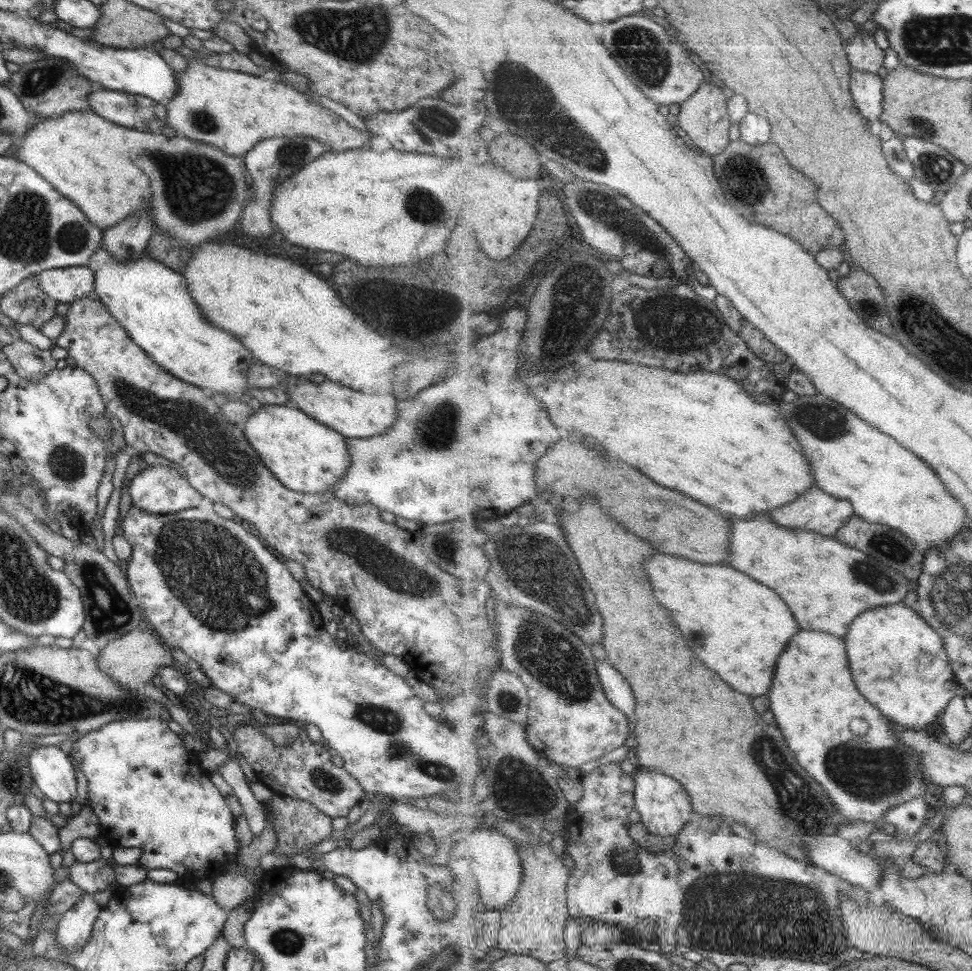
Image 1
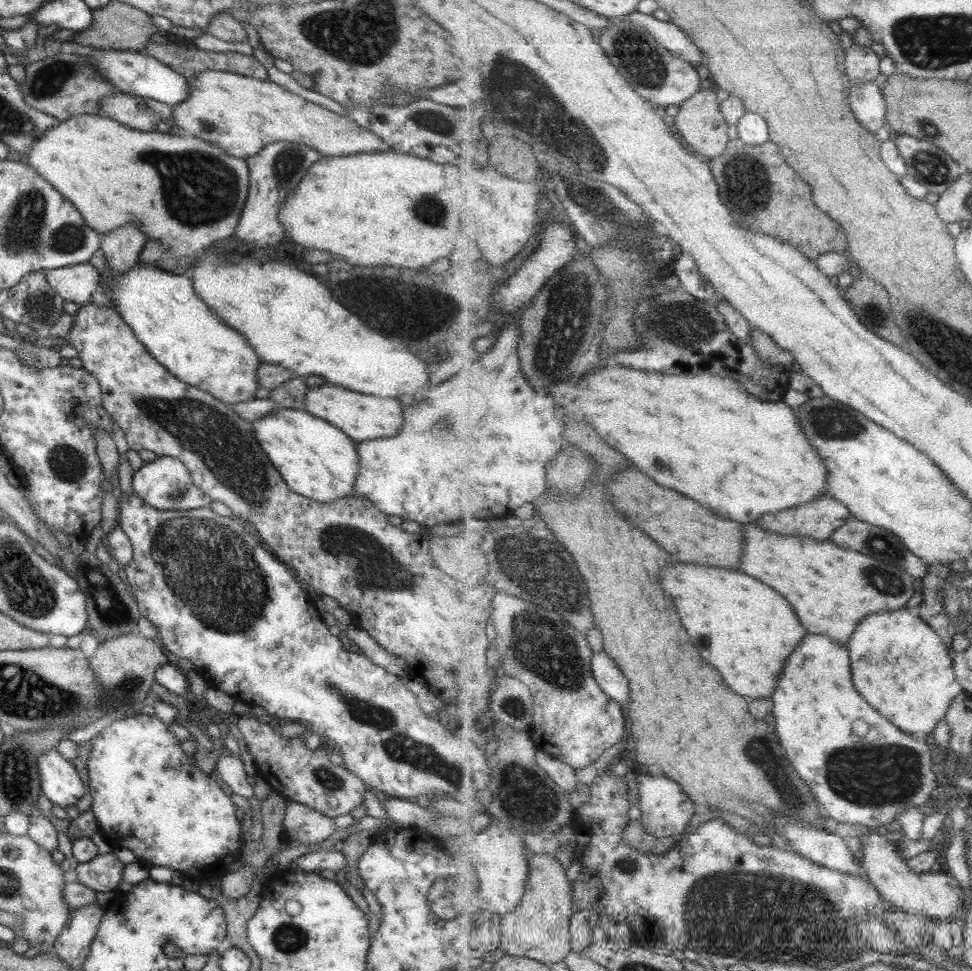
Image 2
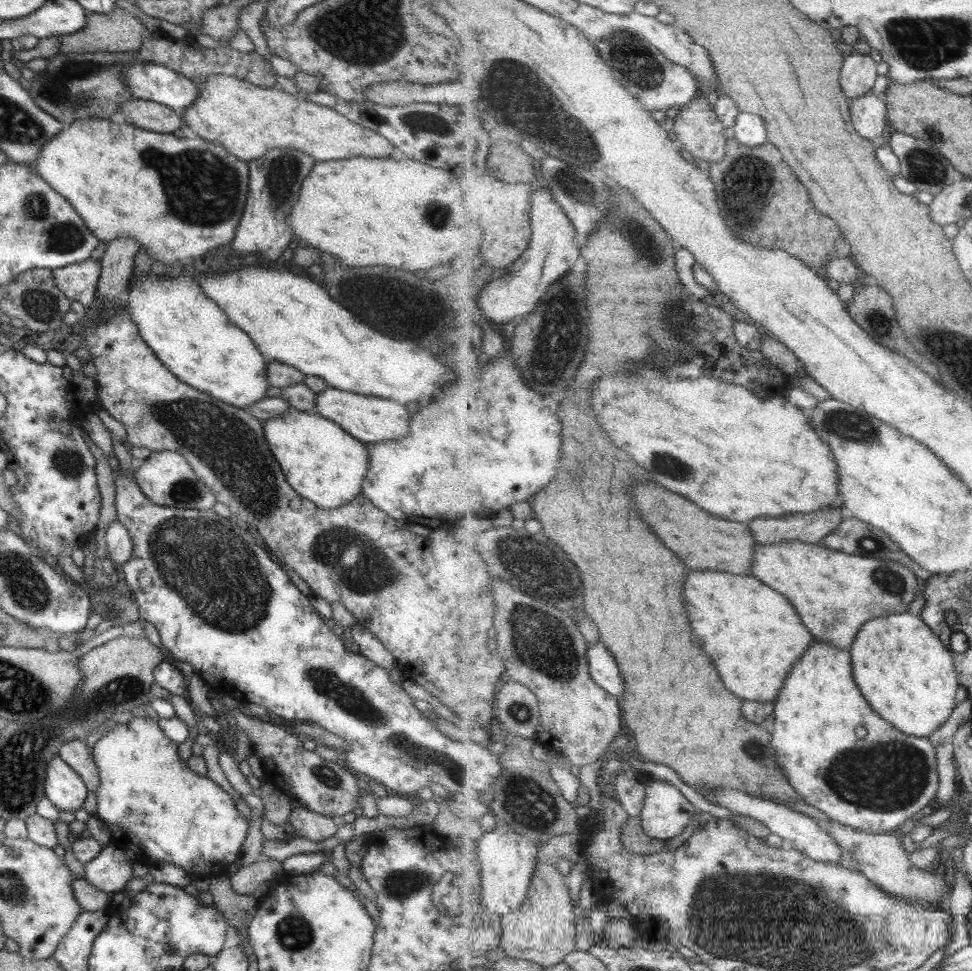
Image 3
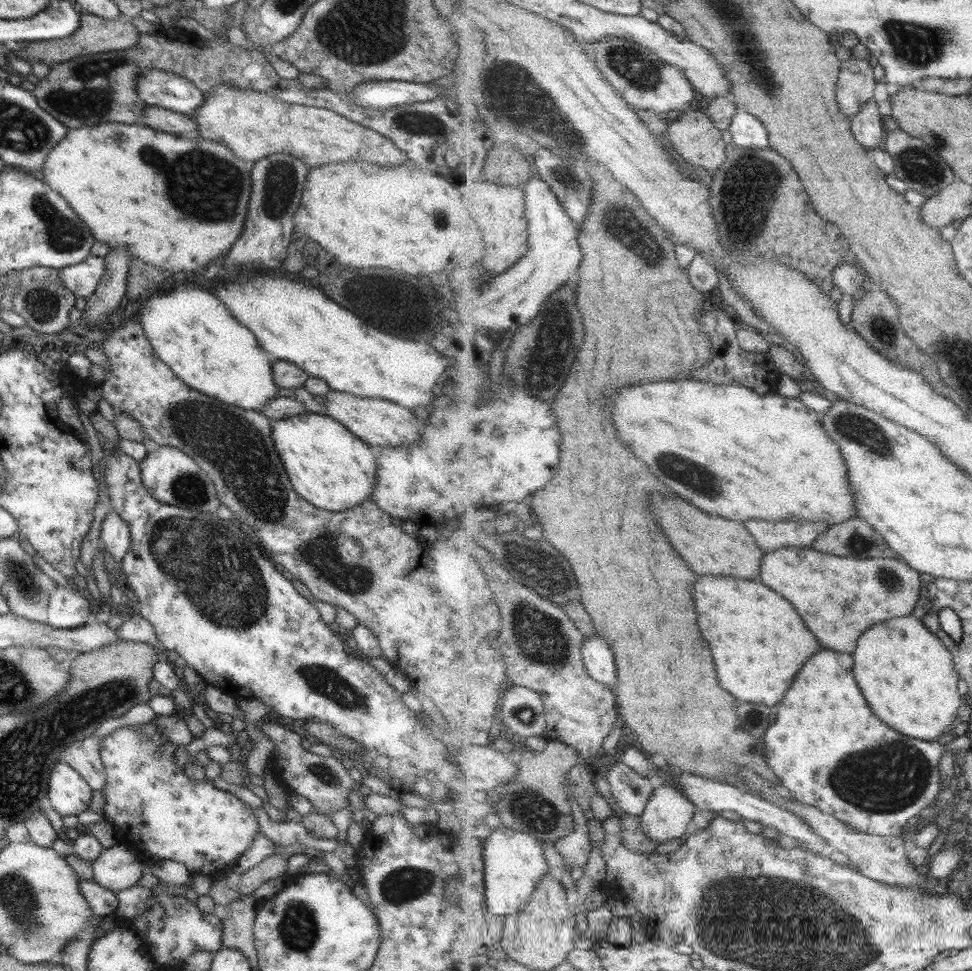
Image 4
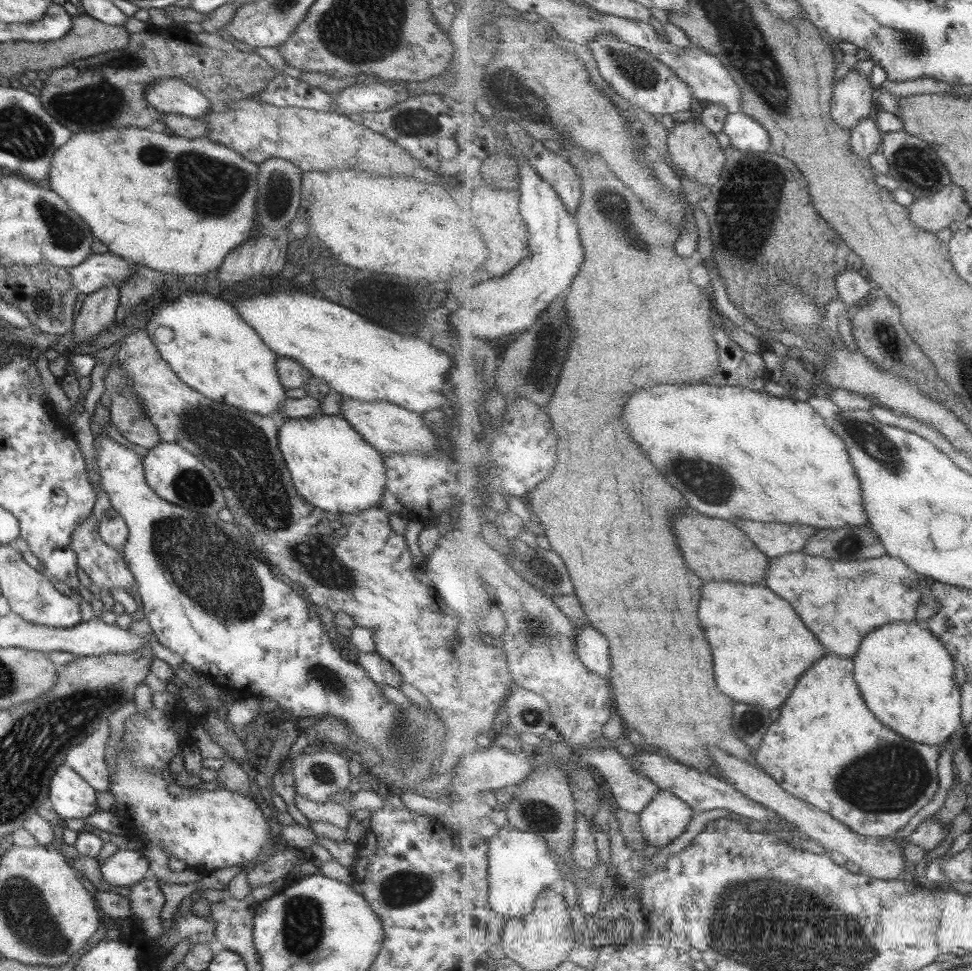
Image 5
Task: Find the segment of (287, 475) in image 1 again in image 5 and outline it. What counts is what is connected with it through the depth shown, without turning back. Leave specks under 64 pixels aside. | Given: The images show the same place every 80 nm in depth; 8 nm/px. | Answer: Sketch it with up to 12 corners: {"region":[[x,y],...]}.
{"region":[[339,415],[279,422],[278,449],[316,510],[378,507],[383,456]]}

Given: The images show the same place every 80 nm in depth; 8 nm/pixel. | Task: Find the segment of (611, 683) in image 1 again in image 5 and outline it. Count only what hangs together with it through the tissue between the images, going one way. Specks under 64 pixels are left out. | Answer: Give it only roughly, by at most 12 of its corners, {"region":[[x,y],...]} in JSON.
{"region":[[593,626],[576,630],[581,660],[610,680],[612,653]]}

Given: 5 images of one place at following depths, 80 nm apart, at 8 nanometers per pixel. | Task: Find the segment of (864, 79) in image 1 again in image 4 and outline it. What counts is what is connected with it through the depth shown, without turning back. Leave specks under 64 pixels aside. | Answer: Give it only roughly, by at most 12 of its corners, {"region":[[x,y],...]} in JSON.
{"region":[[873,98],[851,119],[853,135],[882,145],[884,116]]}

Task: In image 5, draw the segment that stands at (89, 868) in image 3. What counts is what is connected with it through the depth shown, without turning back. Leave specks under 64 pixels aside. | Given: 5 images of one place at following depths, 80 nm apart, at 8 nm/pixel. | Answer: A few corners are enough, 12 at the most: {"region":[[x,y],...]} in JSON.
{"region":[[118,849],[99,863],[102,880],[132,886],[147,861],[139,851]]}

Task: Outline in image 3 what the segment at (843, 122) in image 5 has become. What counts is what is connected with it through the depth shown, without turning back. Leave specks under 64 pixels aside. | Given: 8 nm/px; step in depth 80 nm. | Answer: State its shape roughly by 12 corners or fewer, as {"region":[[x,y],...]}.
{"region":[[853,50],[841,86],[851,102],[875,88],[879,64]]}

